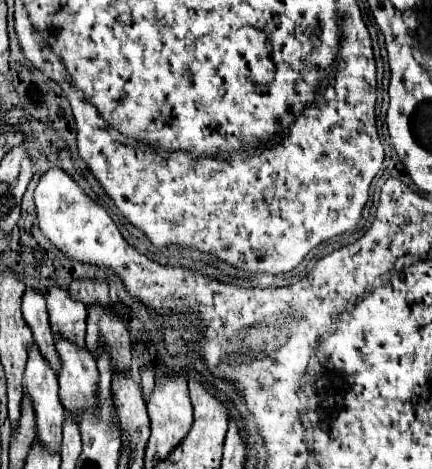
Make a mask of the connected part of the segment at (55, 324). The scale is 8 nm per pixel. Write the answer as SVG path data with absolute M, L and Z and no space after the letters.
M58 285L48 289L48 315L52 333L64 333L76 343L84 343L86 335L86 305L70 297L68 289Z

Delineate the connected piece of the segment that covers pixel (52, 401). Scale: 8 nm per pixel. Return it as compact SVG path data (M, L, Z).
M36 343L30 349L24 385L36 411L38 439L46 445L52 445L52 449L60 451L64 407L58 399L58 379Z

